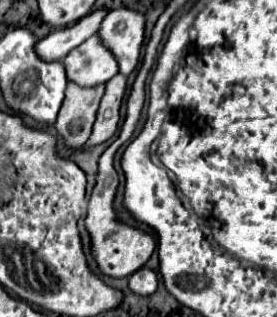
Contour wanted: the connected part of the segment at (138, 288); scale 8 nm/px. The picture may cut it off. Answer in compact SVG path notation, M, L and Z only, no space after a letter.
M141 267L139 271L135 271L135 273L129 277L127 287L129 287L133 293L143 295L143 297L145 297L145 295L155 293L157 283L159 283L157 273L155 273L155 271L151 271L151 269L147 269L147 267Z

